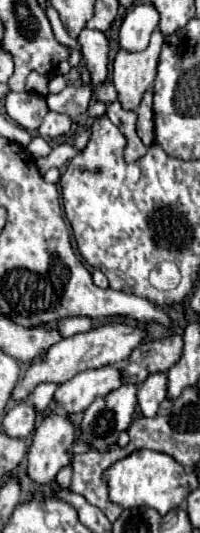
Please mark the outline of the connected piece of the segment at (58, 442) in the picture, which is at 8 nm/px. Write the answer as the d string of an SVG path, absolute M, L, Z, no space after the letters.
M49 415L35 429L33 443L27 451L27 475L37 485L47 485L55 481L61 467L69 465L69 447L77 439L75 425L65 415Z

